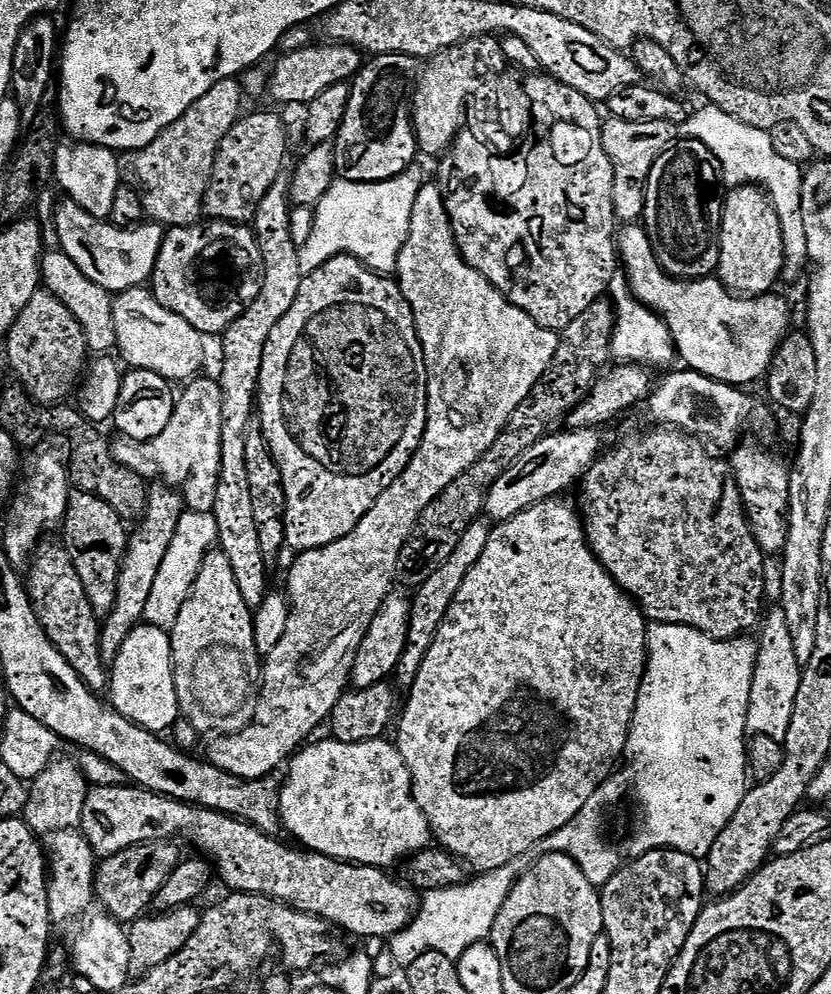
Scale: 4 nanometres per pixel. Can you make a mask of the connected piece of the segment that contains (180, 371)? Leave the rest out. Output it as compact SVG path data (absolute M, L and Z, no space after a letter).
M147 287L115 293L112 314L116 335L115 351L120 352L119 359L125 365L128 363L129 369L150 370L169 382L188 382L199 373L196 371L204 364L205 337L191 328L186 318L178 318L178 314L159 304Z

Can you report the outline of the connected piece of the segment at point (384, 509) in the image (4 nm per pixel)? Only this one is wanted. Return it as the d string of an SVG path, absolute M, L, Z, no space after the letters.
M431 182L421 184L418 190L418 198L414 198L414 214L410 222L408 237L402 246L400 257L396 263L394 279L399 284L406 302L412 308L414 322L416 323L416 333L420 339L422 354L424 355L424 365L428 371L428 421L426 422L424 437L418 446L418 450L412 455L412 460L406 466L406 470L402 470L402 474L398 474L398 478L377 498L376 505L360 519L358 526L354 526L354 530L350 534L338 538L338 542L330 542L330 546L322 546L309 552L301 552L295 557L296 561L293 562L292 569L288 572L288 590L286 589L288 617L286 618L286 630L282 638L279 639L278 646L275 646L274 650L269 652L262 664L262 675L258 685L258 718L253 719L252 723L244 727L241 732L235 732L233 736L222 736L213 739L209 743L212 745L209 746L208 753L206 753L206 759L209 764L213 764L215 768L222 770L226 774L237 776L243 780L262 780L271 777L270 774L275 768L283 769L293 753L309 739L307 736L323 720L325 723L331 717L338 698L342 698L349 687L352 667L354 666L354 654L358 654L358 646L362 646L362 638L366 638L366 630L370 630L370 622L374 618L374 614L378 614L382 602L393 591L392 580L394 584L398 576L396 563L400 557L400 551L404 543L410 538L410 534L414 530L414 526L418 522L422 510L426 510L426 506L430 506L430 502L434 502L434 498L438 498L438 494L442 494L442 490L446 490L446 486L450 486L450 482L454 482L454 478L458 478L458 474L470 470L470 466L474 466L474 462L478 462L478 458L482 458L482 454L486 454L486 450L490 450L494 438L498 438L498 434L504 429L506 422L514 414L514 410L518 410L518 406L528 397L530 390L534 390L534 386L540 381L542 374L546 374L546 370L558 350L560 338L553 329L538 326L538 322L534 322L534 318L530 318L530 314L526 314L521 308L511 304L489 280L482 278L482 274L478 274L478 270L471 268L460 257L460 251L454 238L452 223L448 217L446 196L442 188L440 192L440 188L436 184L431 184Z

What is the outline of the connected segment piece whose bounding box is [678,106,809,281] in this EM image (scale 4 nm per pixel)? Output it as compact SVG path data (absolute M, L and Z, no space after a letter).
M705 106L689 115L685 124L679 125L678 132L683 139L697 140L707 146L714 154L720 166L723 183L729 189L741 186L759 186L772 199L774 210L780 219L784 235L784 271L783 279L796 280L805 271L809 263L806 250L806 226L802 226L802 194L800 187L804 181L799 163L782 158L771 141L769 131L755 129L738 118L724 113L722 109Z

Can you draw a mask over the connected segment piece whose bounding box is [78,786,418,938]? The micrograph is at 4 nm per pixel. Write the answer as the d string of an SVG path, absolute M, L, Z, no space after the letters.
M139 786L89 787L78 828L84 841L100 858L118 854L130 846L185 836L205 852L201 853L211 861L219 879L221 876L232 892L252 892L280 900L300 912L329 920L349 937L390 938L411 922L418 907L416 889L399 879L391 880L383 868L331 860L320 852L299 847L287 848L280 838L267 836L246 820L183 804L181 800L171 800Z

